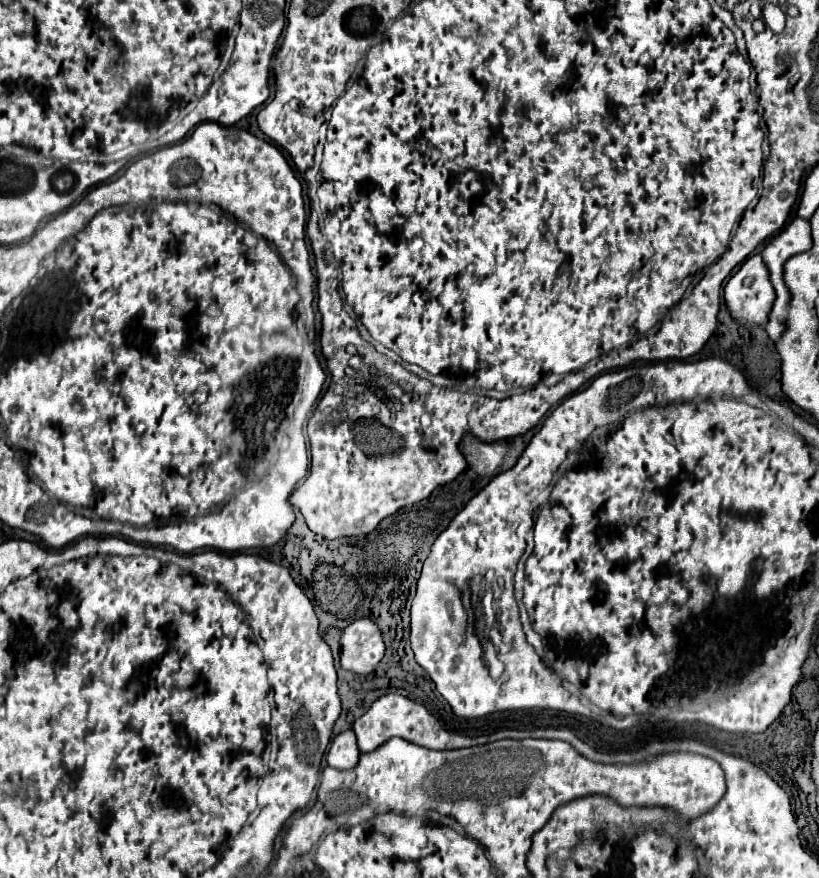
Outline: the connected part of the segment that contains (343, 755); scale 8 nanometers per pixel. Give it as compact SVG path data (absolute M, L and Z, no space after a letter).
M347 730L339 736L335 736L335 740L331 742L329 754L327 754L327 764L331 768L339 768L339 770L351 770L355 768L355 764L359 762L359 748L357 748L357 740L353 730Z

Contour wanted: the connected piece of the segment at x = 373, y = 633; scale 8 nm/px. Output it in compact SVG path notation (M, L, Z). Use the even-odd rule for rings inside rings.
M371 618L351 622L341 636L341 668L355 674L371 674L385 656L385 642Z

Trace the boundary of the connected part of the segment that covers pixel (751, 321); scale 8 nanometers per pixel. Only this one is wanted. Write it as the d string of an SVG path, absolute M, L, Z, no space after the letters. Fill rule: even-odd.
M753 254L749 256L743 266L727 280L725 288L723 288L723 298L725 298L725 306L731 312L731 316L735 318L735 322L739 322L745 328L753 328L753 326L765 326L769 320L769 312L773 308L773 300L775 300L775 290L773 284L769 280L769 270L761 258L761 254Z

